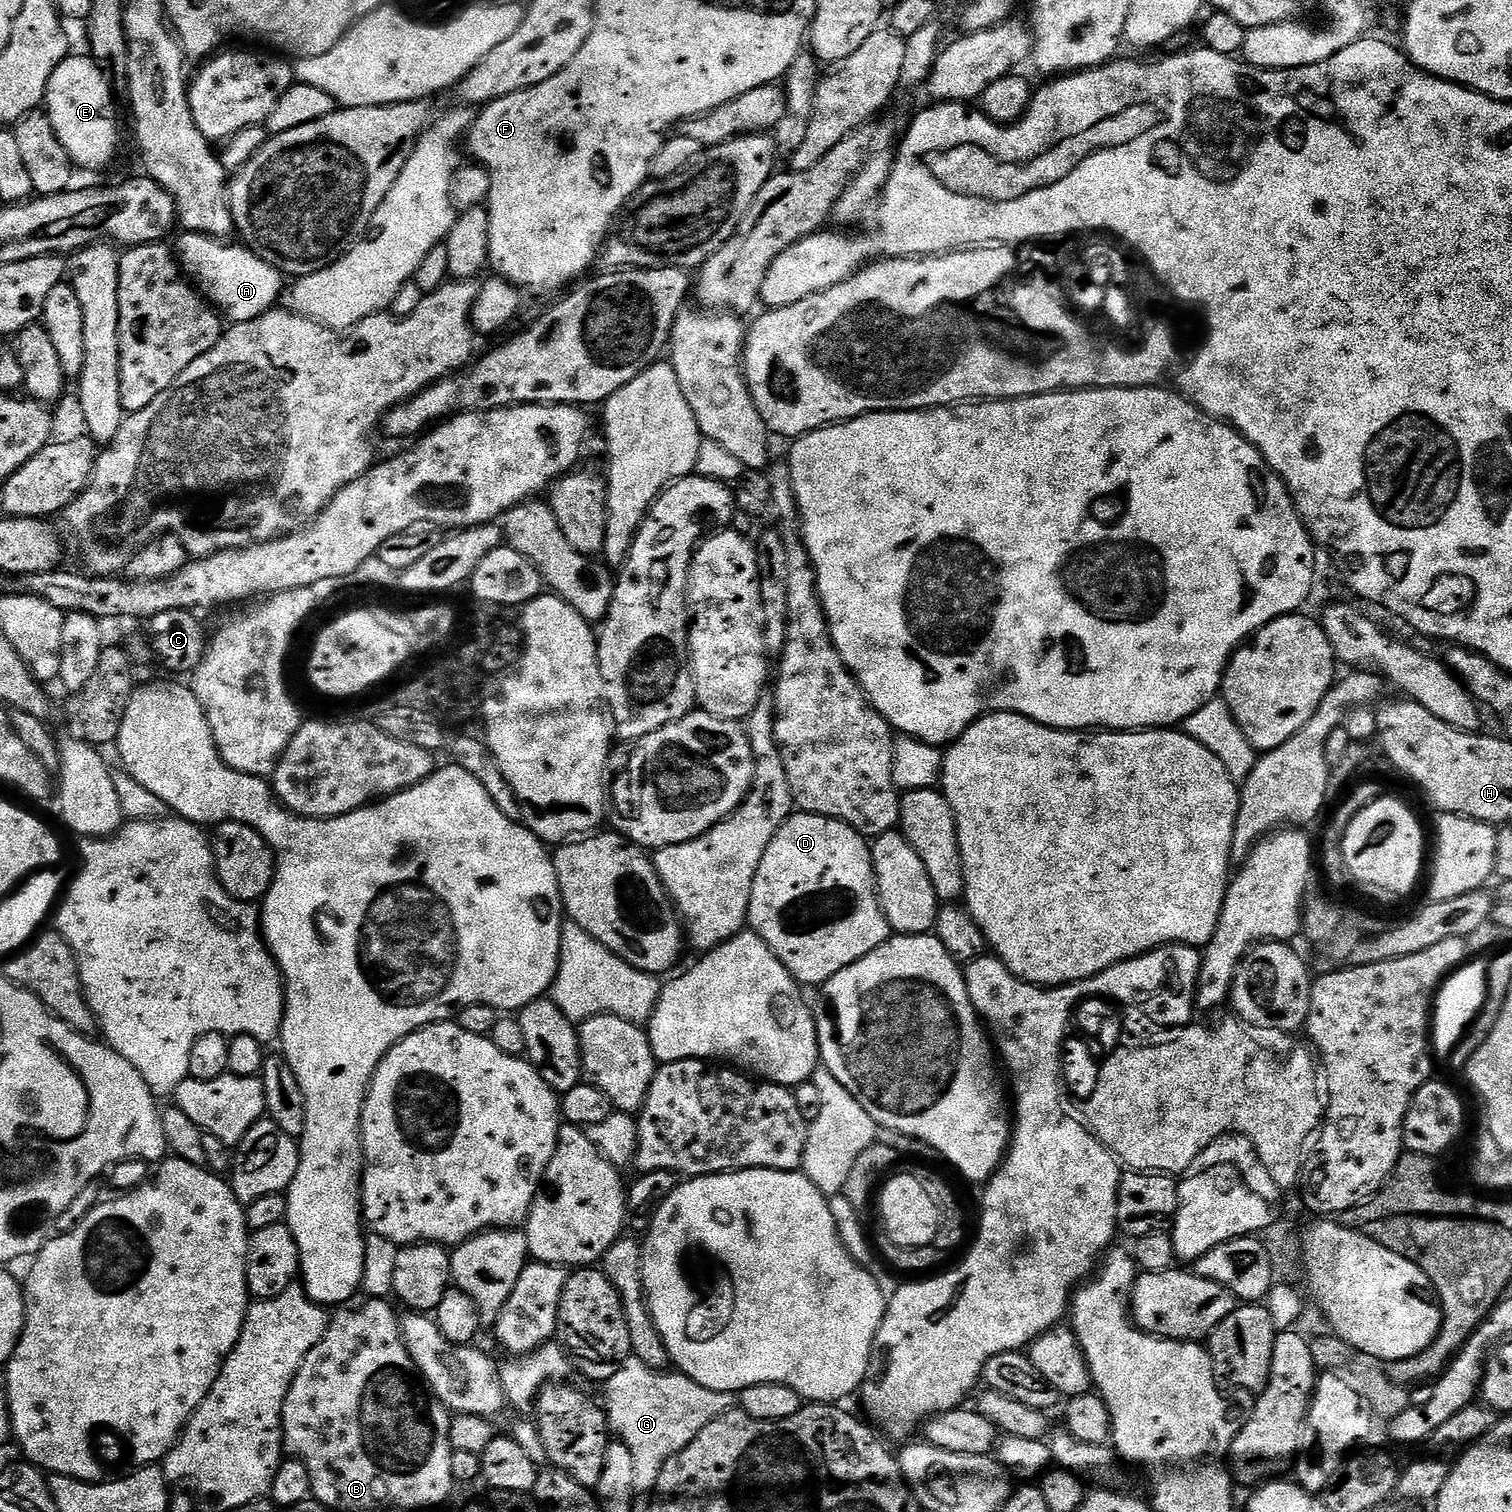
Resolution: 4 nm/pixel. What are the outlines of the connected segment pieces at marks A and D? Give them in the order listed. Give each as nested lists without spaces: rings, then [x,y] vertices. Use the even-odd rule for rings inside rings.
[[[184,232],[180,236],[174,243],[174,255],[181,271],[227,321],[252,321],[275,307],[284,282],[283,273],[263,262],[245,245],[230,246],[231,243],[197,232]]]
[[[797,811],[789,816],[786,823],[778,830],[778,834],[774,834],[770,846],[766,846],[766,854],[762,854],[762,862],[758,866],[758,874],[754,878],[754,886],[750,894],[748,924],[751,931],[760,935],[766,942],[766,946],[770,946],[770,950],[784,963],[786,970],[790,970],[793,978],[804,986],[807,984],[824,985],[830,978],[834,978],[834,974],[838,974],[838,970],[858,962],[858,958],[870,954],[878,946],[882,946],[890,939],[890,929],[888,919],[884,917],[884,911],[880,905],[880,893],[876,891],[876,872],[872,868],[872,850],[869,841],[853,830],[849,824],[843,824],[842,821],[829,816],[819,816],[813,812],[802,811]]]

